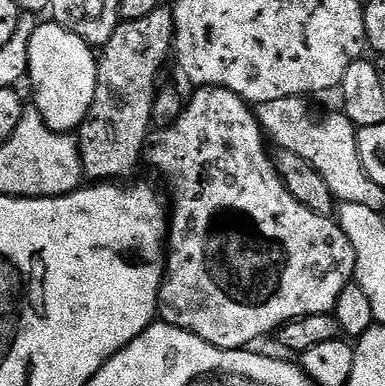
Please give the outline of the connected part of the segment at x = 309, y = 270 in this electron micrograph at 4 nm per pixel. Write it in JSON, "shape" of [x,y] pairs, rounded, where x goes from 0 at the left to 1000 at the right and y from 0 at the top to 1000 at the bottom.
{"shape":[[[522,220],[506,238],[509,244],[491,262],[486,254],[457,311],[444,324],[408,332],[387,352],[379,378],[382,425],[395,425],[426,456],[426,469],[436,477],[434,508],[442,513],[426,731],[416,736],[410,821],[423,839],[481,852],[486,863],[501,863],[569,904],[631,904],[652,896],[657,891],[652,883],[665,883],[694,863],[714,865],[745,832],[795,816],[862,811],[878,785],[878,764],[888,764],[888,744],[917,736],[925,715],[925,663],[909,619],[862,562],[816,557],[805,536],[784,536],[784,526],[774,526],[774,516],[753,505],[753,495],[722,453],[717,420],[701,386],[696,396],[691,347],[678,334],[673,313],[665,311],[657,275],[631,262],[618,246],[608,246],[608,236],[587,236],[587,225]]]}

